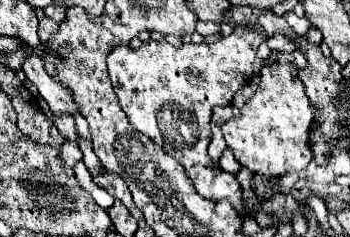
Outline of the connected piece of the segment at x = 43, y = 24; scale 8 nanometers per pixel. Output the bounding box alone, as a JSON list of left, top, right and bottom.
[38,17,59,44]

